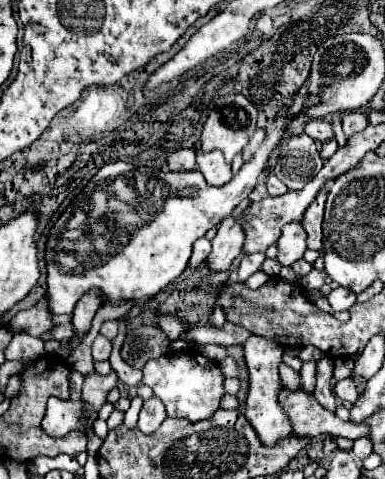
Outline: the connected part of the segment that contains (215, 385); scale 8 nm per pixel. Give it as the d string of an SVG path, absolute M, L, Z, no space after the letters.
M185 351L183 355L163 355L159 359L149 361L143 367L143 383L149 385L155 393L155 397L159 397L163 401L163 405L167 407L167 415L169 417L185 417L189 421L201 421L205 417L211 417L211 413L215 413L219 409L219 399L223 395L223 373L221 367L209 359L205 359L203 355L199 355L199 351Z

